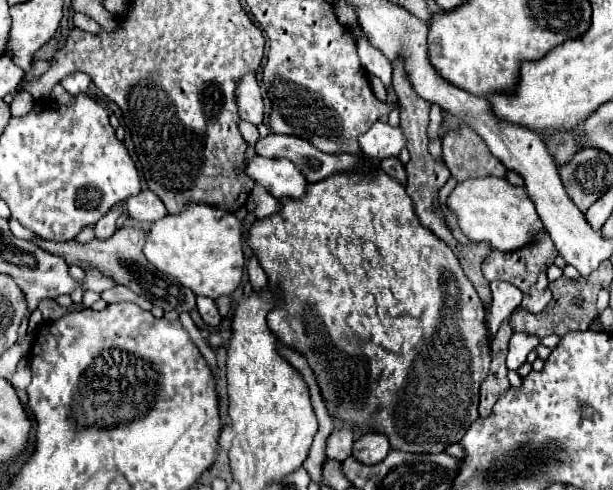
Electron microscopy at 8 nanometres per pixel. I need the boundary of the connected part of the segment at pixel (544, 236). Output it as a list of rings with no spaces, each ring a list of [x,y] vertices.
[[[543,230],[535,236],[533,242],[529,242],[527,246],[515,250],[515,252],[499,252],[493,250],[485,262],[483,262],[483,274],[489,282],[493,280],[505,280],[515,284],[521,292],[523,292],[523,302],[521,308],[525,308],[527,312],[539,314],[545,310],[545,306],[551,302],[551,290],[549,290],[549,280],[547,280],[547,268],[553,264],[557,256],[557,248],[551,240],[551,236]]]

